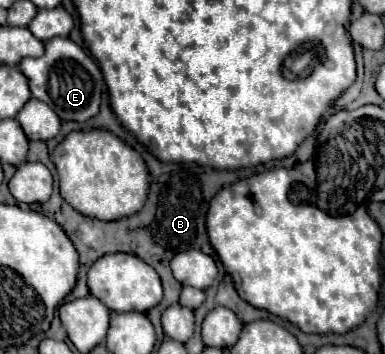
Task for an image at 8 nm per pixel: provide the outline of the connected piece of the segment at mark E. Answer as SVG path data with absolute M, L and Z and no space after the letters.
M53 38L45 42L45 54L41 58L25 58L19 62L19 70L29 80L33 98L45 102L61 120L85 122L99 112L99 98L103 90L103 74L95 60L89 58L71 38Z

